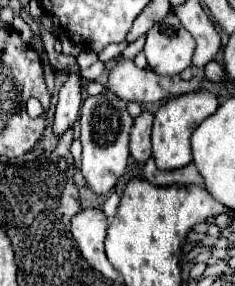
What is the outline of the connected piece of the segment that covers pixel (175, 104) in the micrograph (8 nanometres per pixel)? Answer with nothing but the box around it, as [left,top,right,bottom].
[153,91,219,169]

